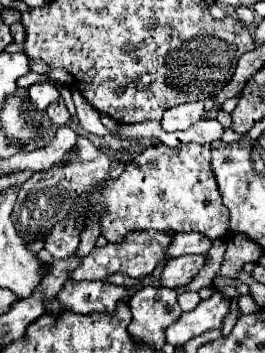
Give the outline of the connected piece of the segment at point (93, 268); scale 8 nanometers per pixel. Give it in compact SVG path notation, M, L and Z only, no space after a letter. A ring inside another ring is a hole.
M157 231L127 235L123 239L123 243L107 243L101 249L95 247L91 251L89 259L85 259L85 263L81 263L77 275L79 275L79 279L89 279L89 281L103 279L103 277L107 277L109 273L115 273L115 271L125 273L129 277L149 275L149 273L153 273L153 269L159 261L165 261L165 255L161 255L161 251L165 251L165 243L169 243L169 235L163 235L163 233L157 233Z

